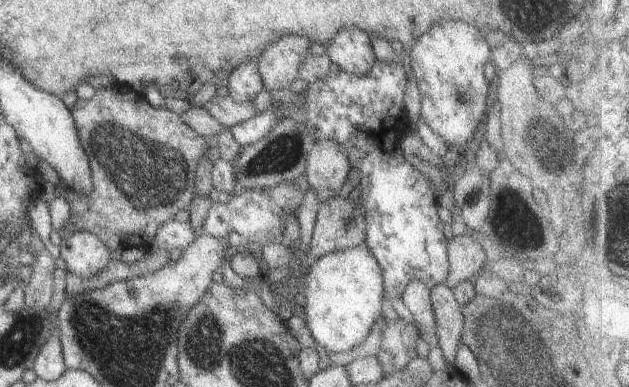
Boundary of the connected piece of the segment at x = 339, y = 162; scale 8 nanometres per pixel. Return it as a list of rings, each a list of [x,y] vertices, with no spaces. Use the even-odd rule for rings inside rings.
[[[317,140],[312,145],[305,156],[303,174],[316,193],[318,204],[339,192],[350,167],[347,154],[336,141]]]

